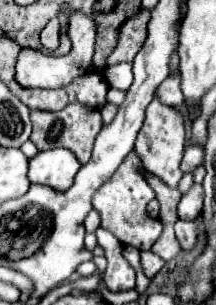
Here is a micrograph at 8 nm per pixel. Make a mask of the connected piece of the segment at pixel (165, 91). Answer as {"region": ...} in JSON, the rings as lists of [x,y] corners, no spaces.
{"region":[[[168,76],[156,92],[156,98],[162,102],[182,102],[182,90],[180,90],[180,76]]]}

